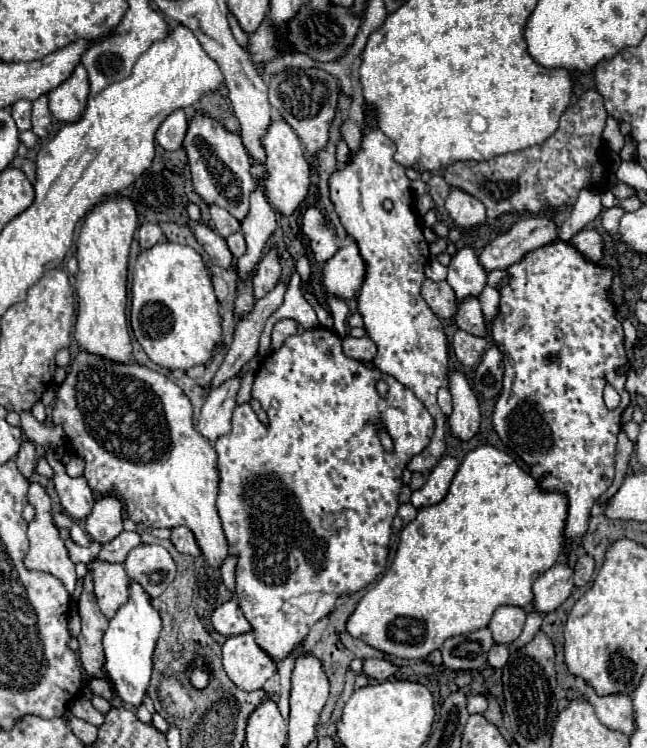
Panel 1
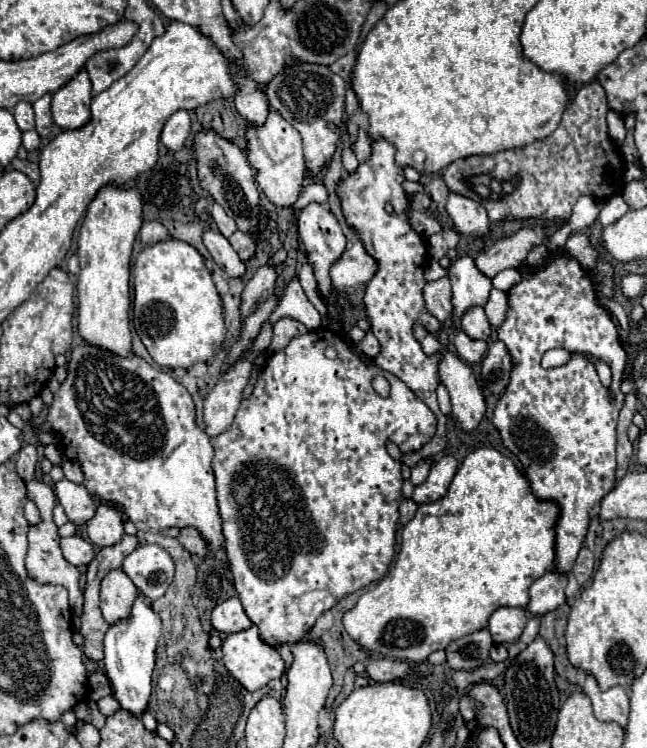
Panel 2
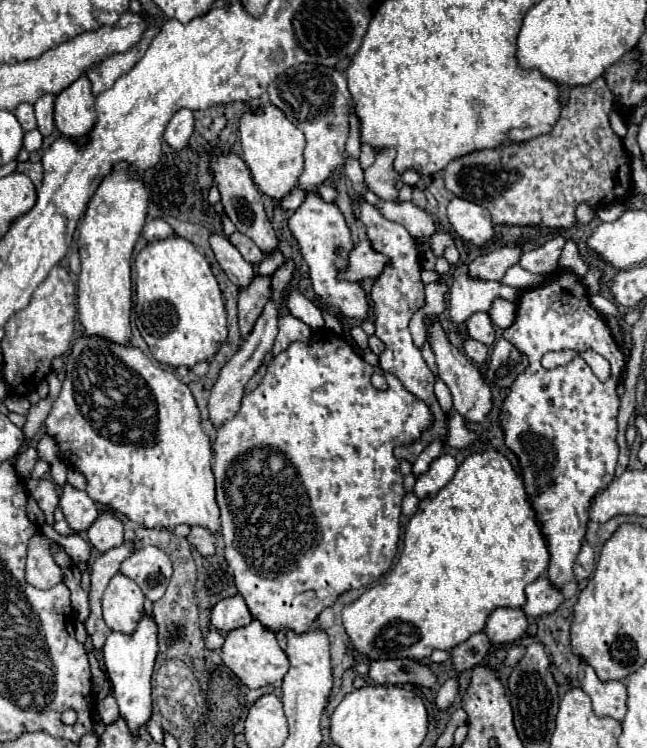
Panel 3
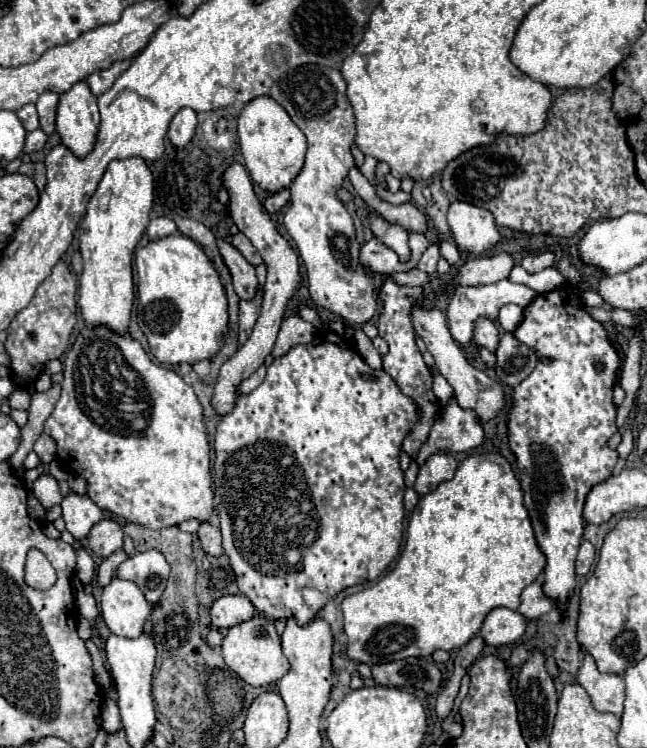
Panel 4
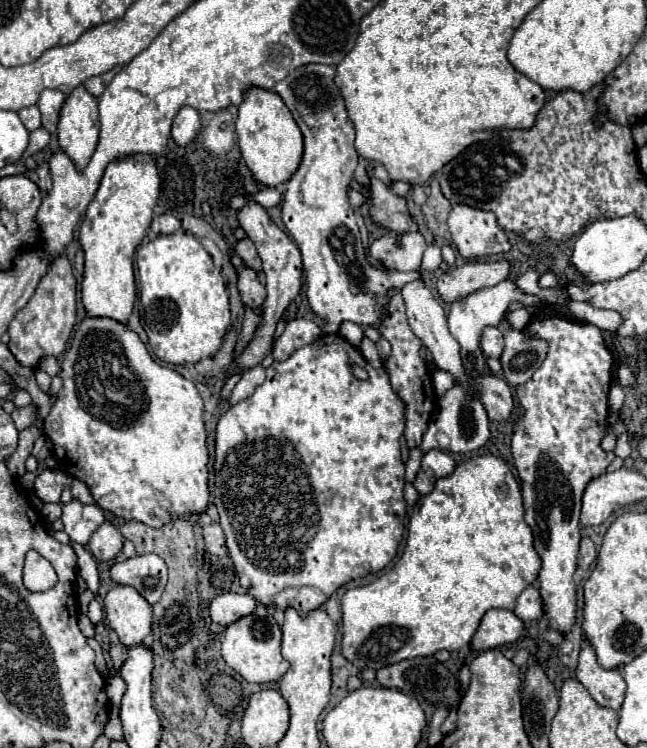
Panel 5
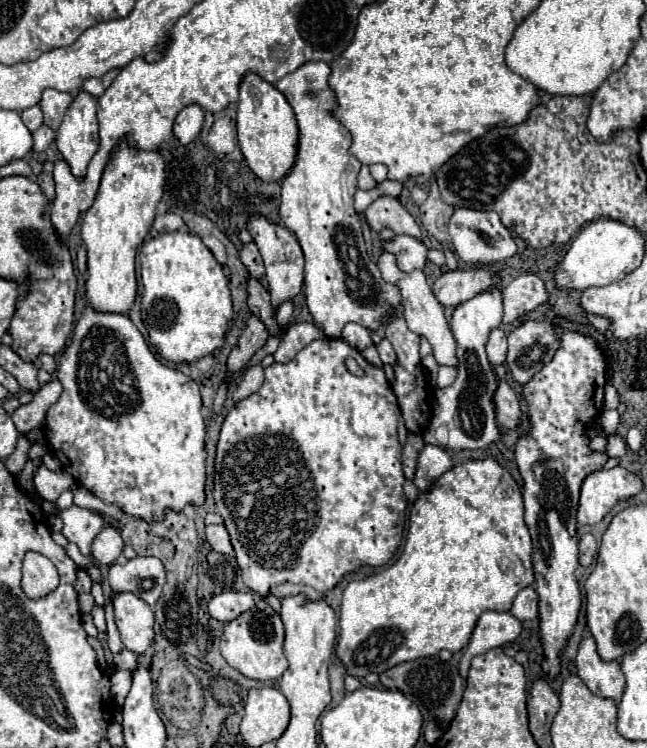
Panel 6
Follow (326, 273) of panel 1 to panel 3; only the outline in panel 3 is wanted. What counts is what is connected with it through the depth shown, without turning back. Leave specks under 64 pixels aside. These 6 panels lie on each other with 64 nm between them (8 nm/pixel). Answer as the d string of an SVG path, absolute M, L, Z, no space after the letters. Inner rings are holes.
M362 240L354 252L350 254L348 268L342 270L344 280L366 280L366 278L378 278L382 270L388 264L388 256L382 252L376 252L370 244L370 240Z

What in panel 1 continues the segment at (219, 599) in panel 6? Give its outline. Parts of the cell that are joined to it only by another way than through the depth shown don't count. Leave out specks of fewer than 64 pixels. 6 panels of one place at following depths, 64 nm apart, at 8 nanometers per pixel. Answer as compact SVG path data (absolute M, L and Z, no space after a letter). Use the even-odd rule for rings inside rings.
M236 598L224 602L222 606L218 606L212 612L212 626L216 632L220 632L224 636L236 636L236 634L248 632L252 628L250 622L244 618L242 608L238 606Z

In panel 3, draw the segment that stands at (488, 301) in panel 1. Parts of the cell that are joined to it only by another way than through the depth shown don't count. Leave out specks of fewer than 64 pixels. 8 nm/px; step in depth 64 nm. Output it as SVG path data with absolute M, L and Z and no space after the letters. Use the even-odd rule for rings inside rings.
M496 300L494 302L494 308L490 310L490 318L492 318L492 322L498 326L498 328L502 328L502 330L506 330L512 322L514 322L514 318L516 318L516 304L514 302L508 302L508 300Z

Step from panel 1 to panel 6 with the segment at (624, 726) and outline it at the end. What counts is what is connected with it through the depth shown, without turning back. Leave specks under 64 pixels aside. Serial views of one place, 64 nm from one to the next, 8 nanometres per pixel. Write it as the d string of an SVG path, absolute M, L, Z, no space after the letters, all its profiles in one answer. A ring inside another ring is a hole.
M586 636L580 642L576 668L578 668L578 676L594 694L612 698L616 702L622 698L622 688L626 686L626 682L620 662L618 660L604 662L596 652L596 642L592 636Z

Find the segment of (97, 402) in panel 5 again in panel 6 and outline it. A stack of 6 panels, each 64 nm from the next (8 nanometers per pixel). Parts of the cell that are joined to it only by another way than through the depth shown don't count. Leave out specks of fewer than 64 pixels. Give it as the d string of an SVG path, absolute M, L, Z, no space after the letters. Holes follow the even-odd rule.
M86 306L82 316L76 322L70 346L60 356L60 366L56 368L56 378L62 384L64 392L58 398L58 402L50 406L48 416L46 416L46 424L44 424L44 432L46 432L46 442L48 442L50 452L54 452L54 456L58 456L58 450L60 450L60 464L62 464L64 472L74 476L74 480L78 484L88 488L100 500L104 500L108 504L116 504L116 506L124 508L124 512L128 516L138 516L142 520L162 520L166 510L180 512L184 508L184 504L188 504L188 502L202 504L202 500L204 500L204 480L206 480L206 450L204 450L206 424L204 424L204 418L200 414L202 400L200 400L198 384L190 376L182 374L180 370L168 368L162 362L158 362L156 356L150 352L144 336L140 334L140 330L134 326L134 322L126 314L98 312L92 306Z

